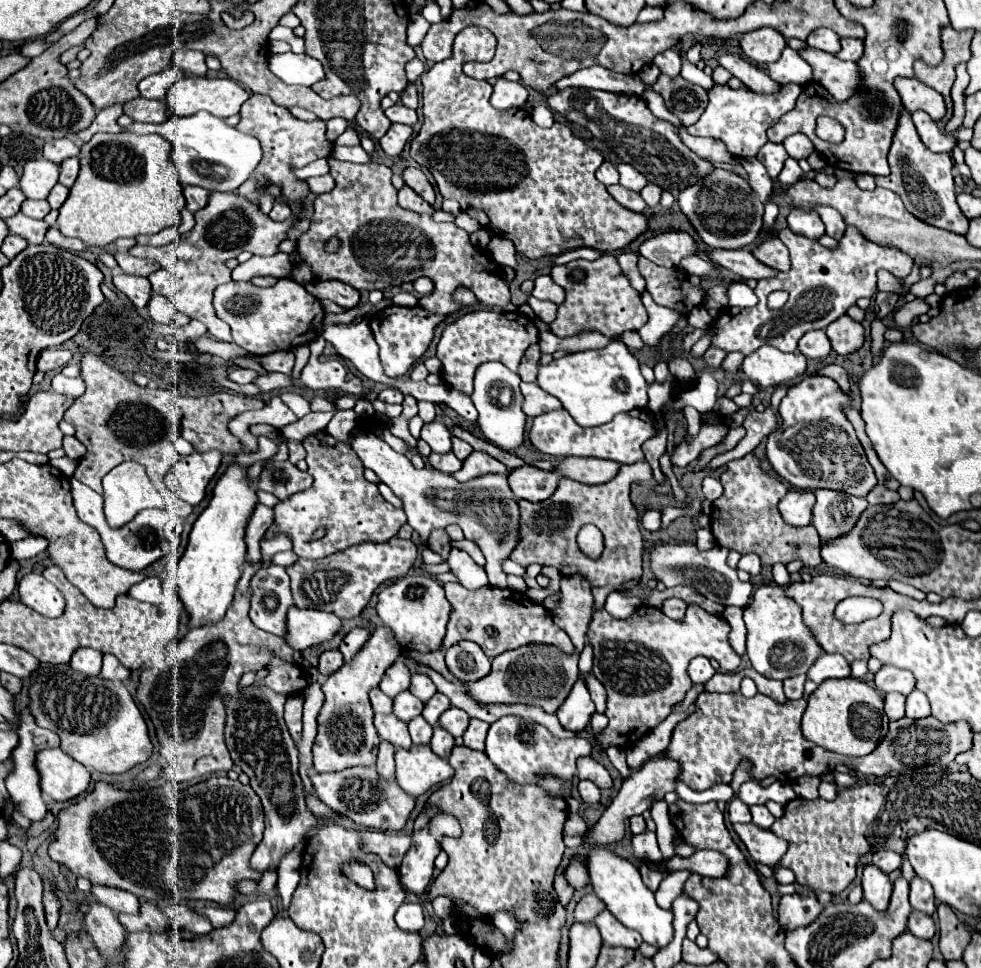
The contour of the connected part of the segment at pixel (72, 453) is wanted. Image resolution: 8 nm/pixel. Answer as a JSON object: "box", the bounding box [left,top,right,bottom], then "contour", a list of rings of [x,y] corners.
{"box":[62,435,86,461],"contour":[[[64,435],[62,449],[64,449],[64,453],[66,453],[68,457],[72,457],[72,459],[76,459],[76,461],[82,459],[84,453],[86,453],[86,447],[84,447],[74,435]]]}

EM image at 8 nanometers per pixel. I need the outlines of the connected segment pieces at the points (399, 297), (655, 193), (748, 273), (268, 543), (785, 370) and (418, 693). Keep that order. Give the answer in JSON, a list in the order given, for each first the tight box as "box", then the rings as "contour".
[{"box":[392,291,418,307],"contour":[[[400,291],[400,293],[396,293],[396,295],[392,297],[392,303],[394,303],[394,305],[400,305],[400,307],[414,307],[416,301],[418,301],[416,295],[406,293],[406,291]]]},{"box":[640,183,662,207],"contour":[[[648,183],[648,185],[640,191],[640,195],[642,195],[642,199],[646,201],[646,205],[648,205],[648,207],[656,207],[656,205],[660,203],[662,189],[660,189],[658,185],[654,185],[654,183]]]},{"box":[708,249,780,279],"contour":[[[714,249],[708,253],[708,257],[724,267],[730,269],[732,273],[736,273],[742,279],[768,279],[768,277],[776,277],[780,271],[778,269],[768,269],[762,261],[756,261],[756,257],[746,251],[746,249],[738,249],[738,251],[724,251],[724,249]]]},{"box":[260,533,292,565],"contour":[[[278,533],[276,537],[262,541],[262,543],[260,543],[260,547],[262,547],[264,565],[268,565],[272,555],[276,555],[276,553],[280,553],[280,551],[288,551],[288,549],[292,549],[292,541],[290,541],[284,533]]]},{"box":[742,345,806,389],"contour":[[[762,345],[758,351],[744,357],[742,371],[760,389],[770,389],[804,375],[806,357],[802,353],[782,353]]]},{"box":[410,673,436,703],"contour":[[[412,673],[410,693],[414,693],[414,697],[418,697],[422,703],[426,703],[430,697],[434,697],[436,685],[430,681],[430,677],[420,675],[420,673]]]}]

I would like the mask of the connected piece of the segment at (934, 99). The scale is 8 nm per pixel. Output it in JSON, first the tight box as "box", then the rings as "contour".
{"box":[894,77,946,121],"contour":[[[896,77],[894,79],[896,91],[900,93],[902,105],[914,113],[918,109],[926,111],[934,121],[940,121],[946,115],[946,103],[944,97],[936,91],[932,91],[928,85],[920,83],[918,79],[904,79],[904,77]]]}

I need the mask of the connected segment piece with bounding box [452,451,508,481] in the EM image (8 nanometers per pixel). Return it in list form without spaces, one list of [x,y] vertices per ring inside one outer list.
[[[474,451],[462,465],[460,471],[456,471],[452,477],[456,477],[456,481],[470,481],[472,477],[482,477],[484,473],[508,473],[506,465],[502,465],[500,461],[496,461],[494,457]]]

